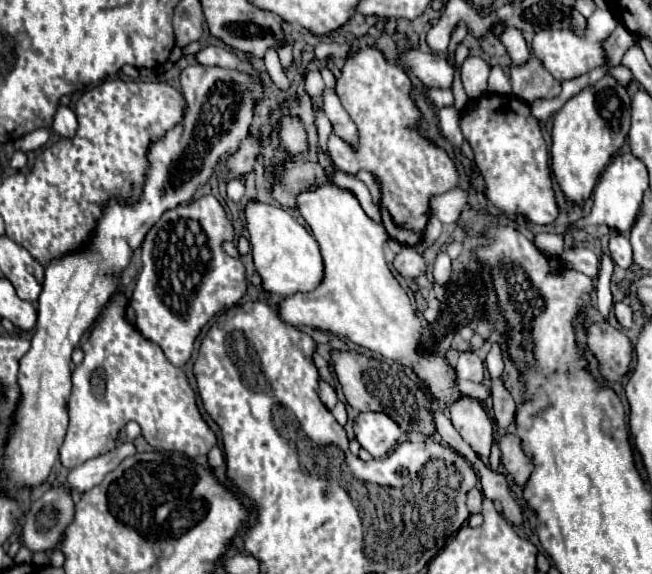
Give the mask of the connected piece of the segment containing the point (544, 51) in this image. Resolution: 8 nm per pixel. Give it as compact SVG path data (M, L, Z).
M597 8L588 18L588 23L589 26L584 30L584 34L576 34L574 30L551 30L550 28L536 32L536 36L532 40L532 54L542 60L544 68L556 80L560 80L560 82L572 80L576 76L590 72L596 66L600 66L600 62L604 62L604 46L602 46L604 38L608 38L608 34L612 34L612 30L616 28L618 22L609 9Z

